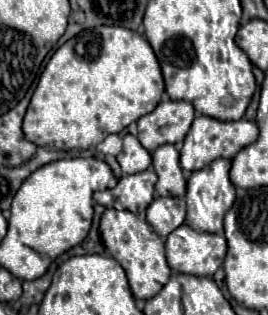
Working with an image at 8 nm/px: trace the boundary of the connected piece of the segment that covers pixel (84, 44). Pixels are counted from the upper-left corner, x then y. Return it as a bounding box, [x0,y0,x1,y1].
[24,26,164,150]

